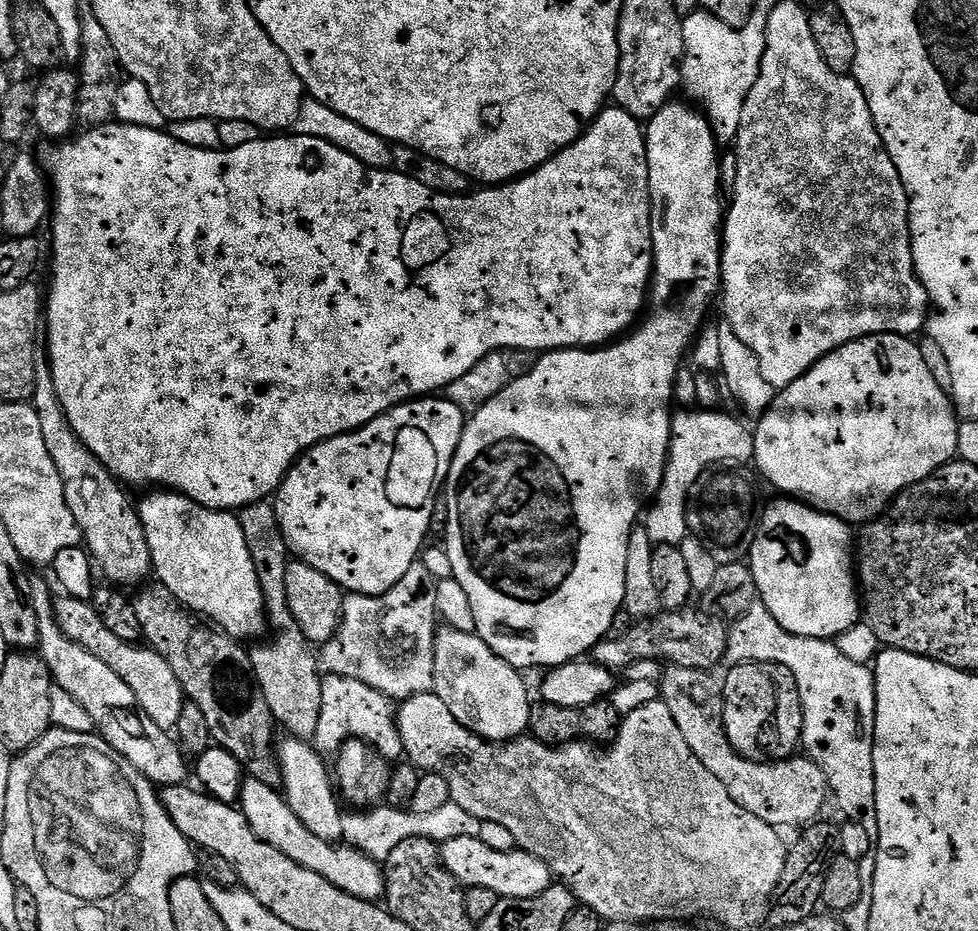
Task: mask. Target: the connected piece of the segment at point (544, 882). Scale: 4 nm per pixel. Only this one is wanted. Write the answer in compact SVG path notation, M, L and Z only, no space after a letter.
M479 837L454 838L453 841L444 842L440 858L444 869L465 889L494 890L494 894L505 900L529 900L551 888L554 883L546 862L534 858L534 854L519 850L490 850L490 846L486 846L486 842Z

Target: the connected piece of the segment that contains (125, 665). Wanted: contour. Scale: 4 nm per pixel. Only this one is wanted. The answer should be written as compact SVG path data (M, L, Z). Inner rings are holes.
M67 594L61 597L61 600L55 601L54 611L58 626L66 634L66 638L90 650L94 658L102 658L102 662L106 662L106 666L110 666L110 670L114 670L114 674L118 674L118 678L122 678L122 682L126 682L126 686L134 690L140 708L146 710L146 714L150 714L150 718L154 718L158 726L165 730L175 729L184 709L186 697L166 658L153 652L151 647L122 642L103 624L102 618L98 618L95 608L89 601L79 600Z

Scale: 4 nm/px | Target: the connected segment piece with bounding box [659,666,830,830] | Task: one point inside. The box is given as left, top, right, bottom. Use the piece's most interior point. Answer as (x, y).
(789, 793)

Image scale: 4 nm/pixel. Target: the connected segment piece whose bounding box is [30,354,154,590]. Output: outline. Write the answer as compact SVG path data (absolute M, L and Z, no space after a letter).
M41 354L38 358L36 385L30 403L36 408L39 421L42 422L47 449L53 455L54 464L61 475L66 502L81 528L89 557L99 571L100 568L104 571L108 579L105 581L109 585L124 590L139 589L145 583L143 580L153 575L154 569L150 542L146 542L146 530L140 521L137 505L134 500L132 504L131 498L124 493L125 485L108 472L106 466L102 466L100 459L78 438L74 426L70 426L62 398L58 398L58 386L54 386L52 359L47 354Z

